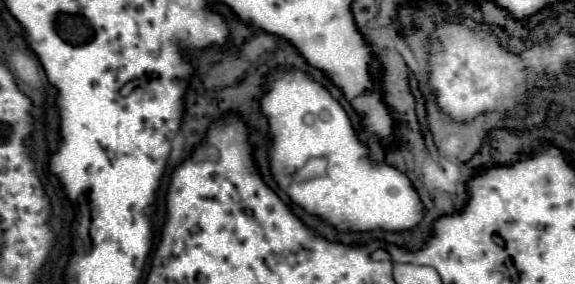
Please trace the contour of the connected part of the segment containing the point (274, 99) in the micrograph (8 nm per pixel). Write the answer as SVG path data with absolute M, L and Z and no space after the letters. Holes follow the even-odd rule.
M275 70L275 72L271 72L269 74L269 92L263 96L263 114L269 118L269 128L271 128L271 134L273 134L273 146L269 150L269 156L271 156L273 174L277 174L277 184L291 196L291 200L295 204L299 204L307 212L325 218L329 224L333 224L333 226L337 226L341 230L377 230L377 228L385 228L385 230L407 230L407 228L413 228L423 218L423 204L419 202L419 196L413 190L411 182L399 170L395 170L391 166L373 166L371 164L371 160L367 158L367 148L357 140L357 134L355 134L355 130L351 126L351 120L349 120L347 112L343 110L343 106L337 100L333 100L331 94L323 86L319 86L317 82L313 82L309 76L305 76L301 72L289 72L289 70ZM307 158L327 158L327 170L329 170L329 174L325 174L323 178L311 178L311 182L291 182L289 178L283 178L283 174L287 170L295 170L295 166L303 166L303 162L307 162Z

